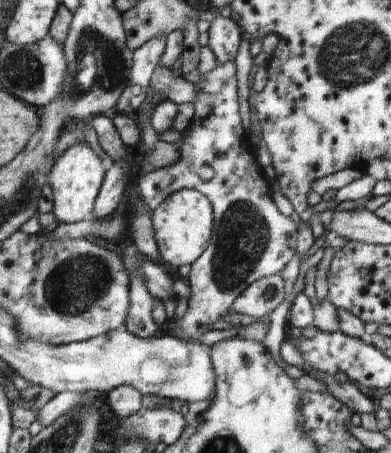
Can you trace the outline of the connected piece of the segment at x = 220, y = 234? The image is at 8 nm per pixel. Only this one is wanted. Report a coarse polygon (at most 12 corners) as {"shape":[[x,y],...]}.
{"shape":[[234,62],[201,74],[149,211],[209,194],[217,226],[170,333],[201,343],[299,240],[249,152]]}

